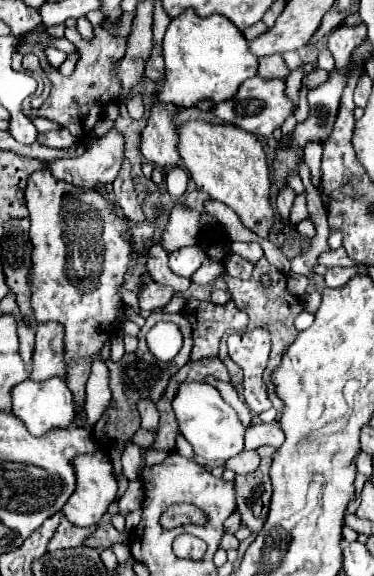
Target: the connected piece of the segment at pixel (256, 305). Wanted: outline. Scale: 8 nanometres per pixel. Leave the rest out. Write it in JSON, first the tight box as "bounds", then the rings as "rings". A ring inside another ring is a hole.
{"bounds":[223,258,303,370],"rings":[[[261,258],[261,260],[255,264],[253,276],[251,276],[249,280],[231,278],[227,272],[223,272],[223,278],[225,278],[227,286],[229,286],[231,300],[235,302],[235,306],[237,306],[239,310],[243,310],[245,314],[249,314],[249,326],[253,326],[253,328],[255,328],[255,326],[267,326],[267,328],[269,328],[273,348],[271,348],[271,356],[269,356],[267,368],[273,370],[273,368],[281,362],[285,350],[291,346],[291,342],[293,342],[295,336],[297,336],[297,328],[293,326],[293,320],[295,320],[295,316],[303,310],[299,298],[287,292],[287,286],[285,286],[287,278],[285,278],[285,274],[279,272],[275,266],[271,266],[271,264],[267,262],[267,258]],[[261,274],[267,274],[267,276],[271,278],[271,284],[269,284],[269,286],[263,286],[263,284],[261,284]]]}

